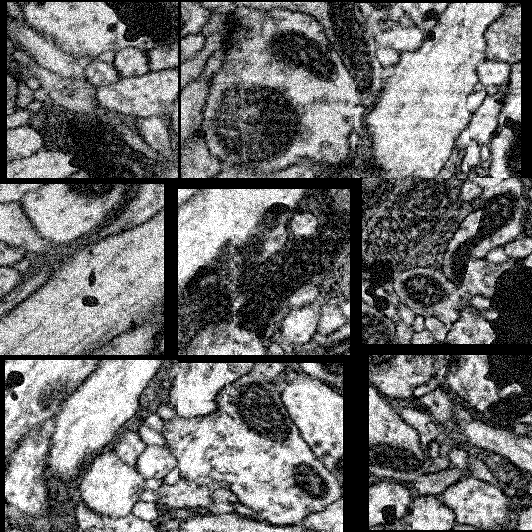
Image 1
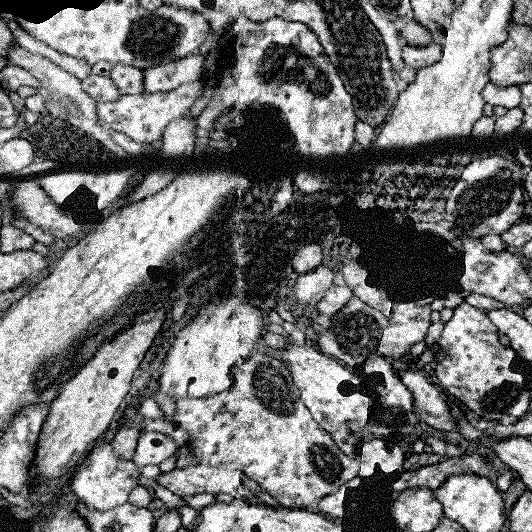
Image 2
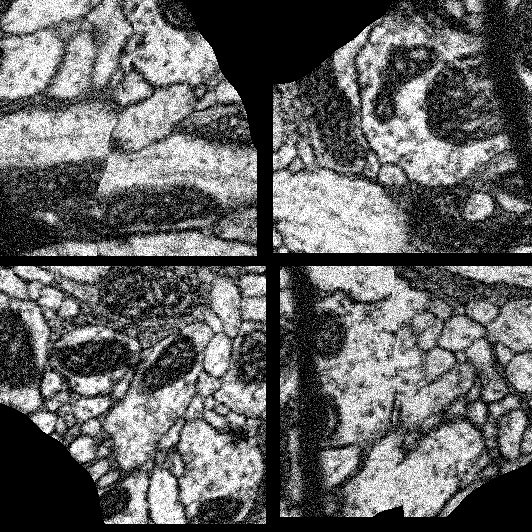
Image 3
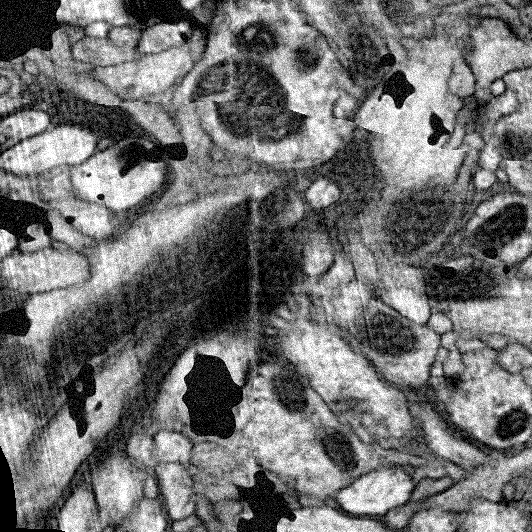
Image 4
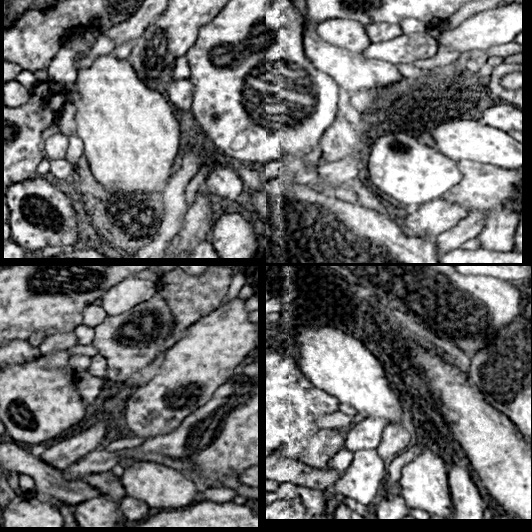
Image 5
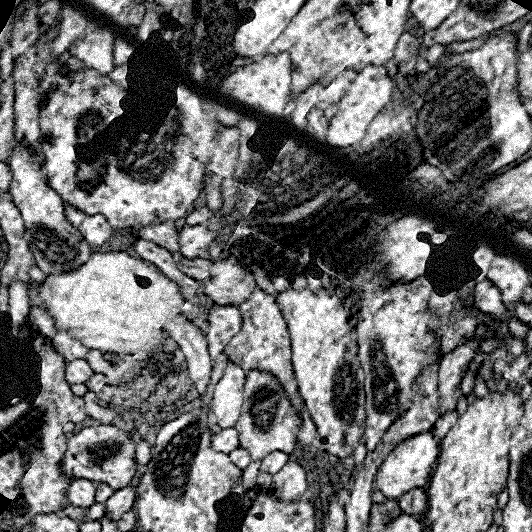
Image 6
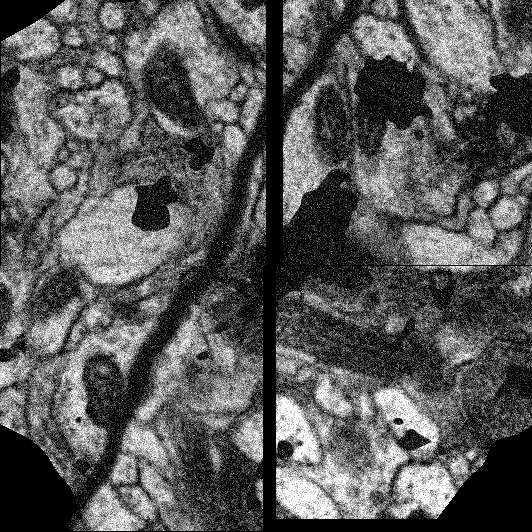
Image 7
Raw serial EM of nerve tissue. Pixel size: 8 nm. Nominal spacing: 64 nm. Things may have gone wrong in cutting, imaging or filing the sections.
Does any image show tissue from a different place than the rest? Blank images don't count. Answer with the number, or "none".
none

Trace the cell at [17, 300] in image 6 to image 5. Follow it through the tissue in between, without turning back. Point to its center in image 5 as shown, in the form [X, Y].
[103, 45]

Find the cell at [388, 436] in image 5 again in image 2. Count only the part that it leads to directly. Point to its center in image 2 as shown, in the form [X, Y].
[126, 441]

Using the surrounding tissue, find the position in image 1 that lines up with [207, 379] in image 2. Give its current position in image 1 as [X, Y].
[195, 404]

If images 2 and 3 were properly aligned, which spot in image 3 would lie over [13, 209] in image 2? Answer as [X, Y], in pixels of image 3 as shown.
[113, 29]

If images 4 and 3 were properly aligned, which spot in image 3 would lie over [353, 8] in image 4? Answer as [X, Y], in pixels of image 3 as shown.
[316, 104]

